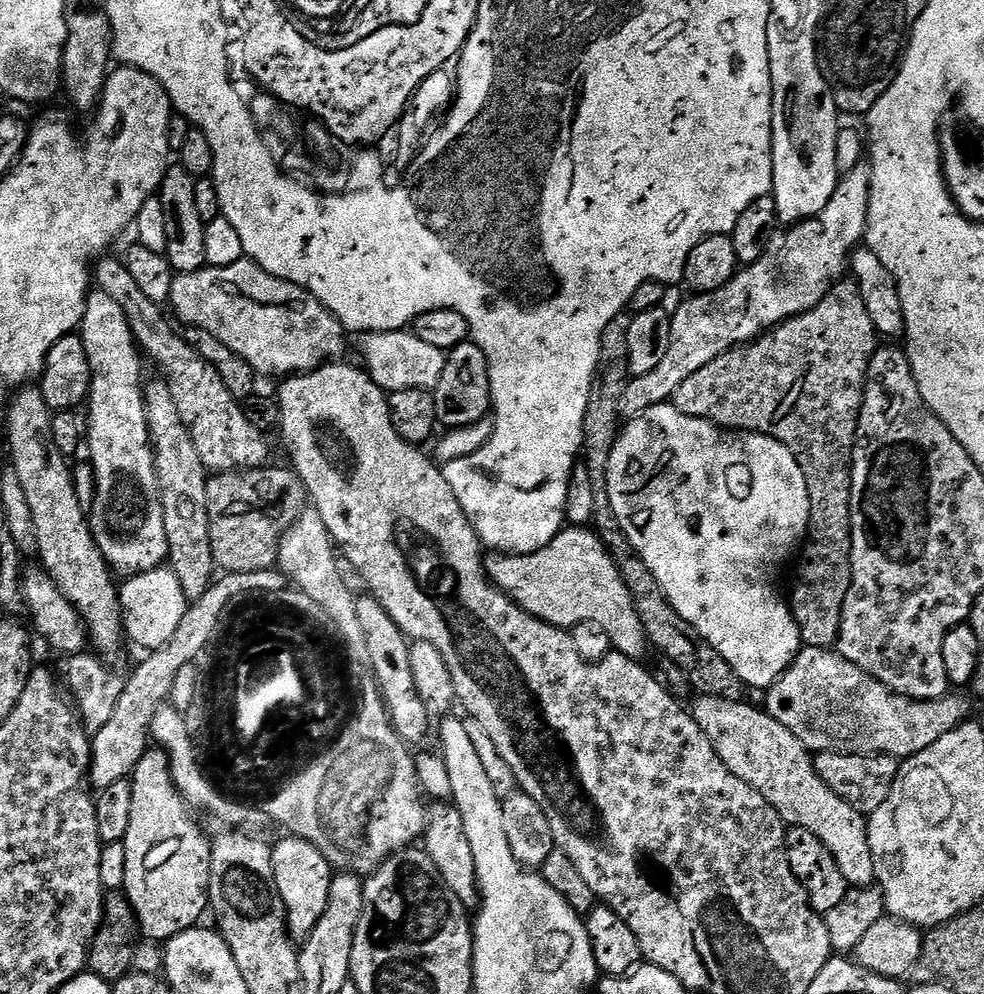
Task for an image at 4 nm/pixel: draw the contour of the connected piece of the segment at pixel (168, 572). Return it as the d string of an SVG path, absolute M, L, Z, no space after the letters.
M161 566L149 572L139 572L137 576L125 579L120 588L120 607L124 609L124 630L129 641L132 640L143 650L155 650L166 646L174 638L182 618L186 614L189 600L182 594L182 585L171 567Z

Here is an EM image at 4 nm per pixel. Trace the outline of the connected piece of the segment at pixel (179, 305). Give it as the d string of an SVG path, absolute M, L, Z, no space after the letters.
M243 258L232 266L212 268L205 266L197 272L177 275L172 287L171 311L175 319L190 328L210 330L218 342L230 346L238 358L246 358L252 369L261 377L280 376L287 378L301 372L312 372L323 364L339 361L348 348L349 333L338 322L338 318L311 296L305 288L299 288L282 278L274 278L250 259Z

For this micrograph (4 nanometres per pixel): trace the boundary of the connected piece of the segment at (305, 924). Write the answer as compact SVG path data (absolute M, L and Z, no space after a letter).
M291 834L285 837L285 840L275 841L272 849L274 878L278 882L278 894L282 894L282 902L286 906L288 932L293 941L303 942L308 939L314 926L318 926L318 918L326 914L326 902L330 898L330 882L334 869L326 862L318 846Z

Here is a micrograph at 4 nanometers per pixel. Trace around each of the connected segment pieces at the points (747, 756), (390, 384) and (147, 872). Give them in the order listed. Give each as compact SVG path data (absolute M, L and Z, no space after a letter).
M697 695L695 699L696 701L692 705L690 704L694 722L698 722L702 734L706 734L706 738L710 738L718 758L722 758L722 762L728 767L730 774L738 774L738 778L742 778L742 782L746 782L746 786L754 786L754 790L758 790L758 794L762 794L762 798L766 798L766 802L770 802L770 806L774 806L774 810L778 810L785 825L810 830L810 834L814 834L814 838L818 838L818 842L822 842L822 846L826 846L826 850L834 858L840 871L841 881L848 888L873 887L876 884L874 854L870 854L870 838L866 834L861 834L861 825L866 820L865 813L850 806L850 802L838 798L838 794L834 794L830 790L830 786L826 786L826 782L822 782L816 769L813 753L809 752L806 746L802 746L802 742L798 742L798 738L794 738L794 734L781 730L777 720L763 707L755 708L754 705L748 704L749 702L744 700L726 702L726 698L714 698L713 696Z
M411 330L398 332L369 332L363 337L360 352L364 355L363 367L374 383L391 394L398 390L426 390L432 392L442 382L447 355L438 346L422 342Z
M149 750L138 762L130 777L134 802L130 806L130 830L122 841L126 850L126 878L122 891L128 895L130 906L140 923L140 931L149 941L167 942L171 936L197 927L209 911L208 887L212 840L196 825L193 809L185 804L172 781L168 769L168 756L163 750Z

